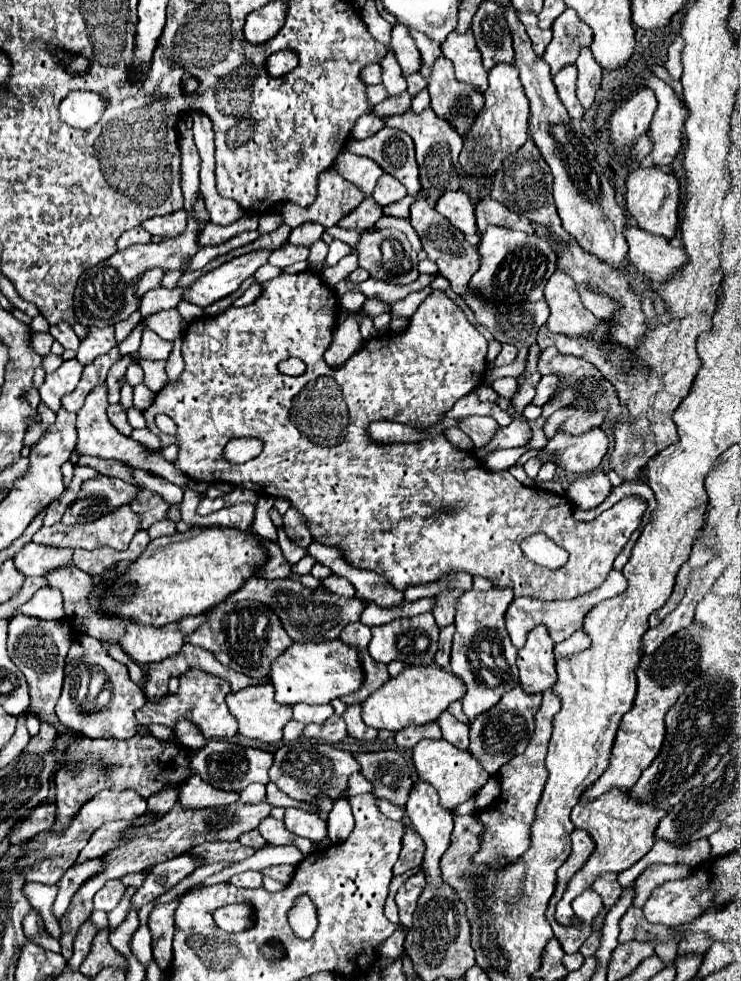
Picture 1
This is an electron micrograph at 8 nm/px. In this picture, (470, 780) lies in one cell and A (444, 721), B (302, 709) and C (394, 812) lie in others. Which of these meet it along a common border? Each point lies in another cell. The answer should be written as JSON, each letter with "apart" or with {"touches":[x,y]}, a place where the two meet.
{"A":{"touches":[453,744]},"B":"apart","C":"apart"}

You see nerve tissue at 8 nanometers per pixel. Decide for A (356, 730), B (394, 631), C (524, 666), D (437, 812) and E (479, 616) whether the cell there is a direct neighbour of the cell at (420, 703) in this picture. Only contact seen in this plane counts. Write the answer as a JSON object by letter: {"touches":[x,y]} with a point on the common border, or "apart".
{"A":{"touches":[365,722]},"B":{"touches":[419,665]},"C":"apart","D":"apart","E":{"touches":[461,680]}}

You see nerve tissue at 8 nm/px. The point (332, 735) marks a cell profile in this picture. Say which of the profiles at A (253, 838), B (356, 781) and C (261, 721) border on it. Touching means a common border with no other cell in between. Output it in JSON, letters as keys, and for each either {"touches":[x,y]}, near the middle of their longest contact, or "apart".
{"A":"apart","B":"apart","C":"apart"}

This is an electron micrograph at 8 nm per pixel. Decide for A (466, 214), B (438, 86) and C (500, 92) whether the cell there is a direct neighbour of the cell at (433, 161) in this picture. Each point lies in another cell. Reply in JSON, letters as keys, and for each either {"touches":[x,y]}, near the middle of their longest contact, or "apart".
{"A":{"touches":[443,194]},"B":{"touches":[447,122]},"C":{"touches":[459,159]}}

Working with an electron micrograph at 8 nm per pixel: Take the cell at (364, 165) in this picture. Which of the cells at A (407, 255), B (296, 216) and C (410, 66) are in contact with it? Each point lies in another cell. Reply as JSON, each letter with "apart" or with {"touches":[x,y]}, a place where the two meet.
{"A":"apart","B":{"touches":[349,181]},"C":"apart"}

